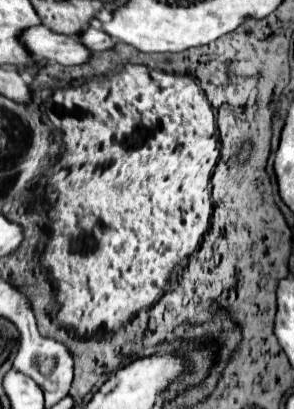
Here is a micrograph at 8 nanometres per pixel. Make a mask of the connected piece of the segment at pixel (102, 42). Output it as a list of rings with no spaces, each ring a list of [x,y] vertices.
[[[87,26],[87,28],[85,28],[81,34],[77,34],[75,38],[81,40],[81,44],[85,44],[87,50],[91,50],[91,52],[95,52],[95,50],[109,50],[109,48],[113,48],[113,44],[115,44],[115,40],[113,40],[109,34],[105,34],[103,30],[97,30],[97,28],[93,28],[93,26]]]

